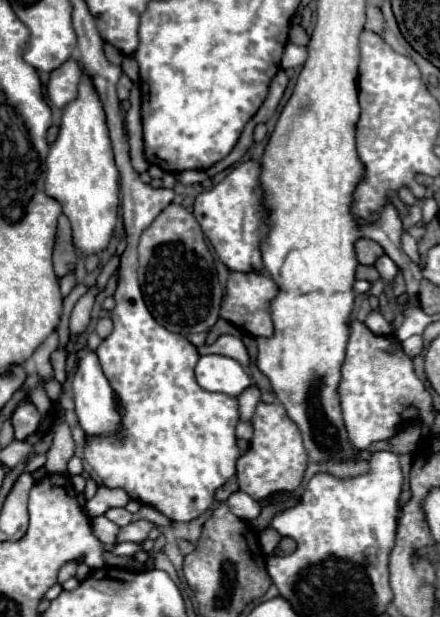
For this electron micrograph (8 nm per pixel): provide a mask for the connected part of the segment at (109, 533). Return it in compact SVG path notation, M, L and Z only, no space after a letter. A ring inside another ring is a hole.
M95 517L93 519L93 529L95 529L95 535L99 537L101 543L107 543L107 545L113 545L117 543L117 533L119 533L119 527L109 521L107 517Z

